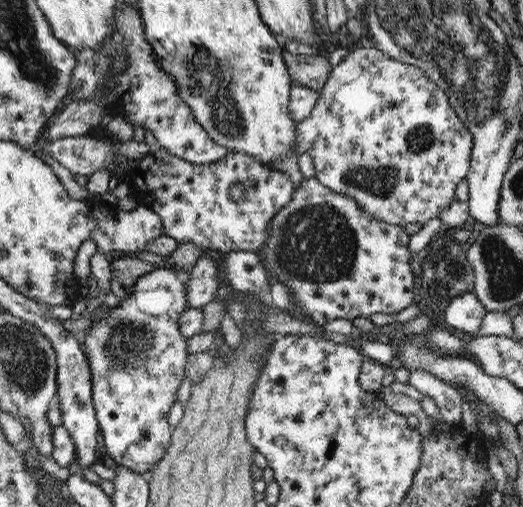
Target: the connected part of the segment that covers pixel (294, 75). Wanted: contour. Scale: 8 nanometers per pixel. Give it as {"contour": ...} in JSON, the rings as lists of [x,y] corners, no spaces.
{"contour":[[[284,51],[282,59],[289,66],[289,76],[292,78],[292,83],[318,92],[321,91],[332,71],[329,57],[326,58],[318,53],[316,55],[295,55]]]}

